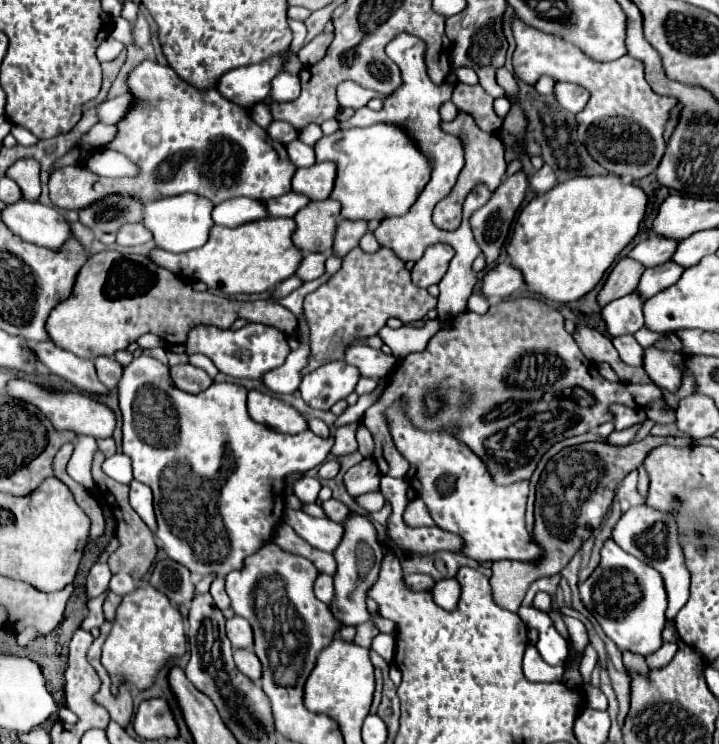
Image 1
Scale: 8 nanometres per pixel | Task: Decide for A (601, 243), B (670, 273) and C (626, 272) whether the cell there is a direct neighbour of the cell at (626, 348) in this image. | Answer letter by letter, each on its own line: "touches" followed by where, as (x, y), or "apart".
A: apart
B: apart
C: apart

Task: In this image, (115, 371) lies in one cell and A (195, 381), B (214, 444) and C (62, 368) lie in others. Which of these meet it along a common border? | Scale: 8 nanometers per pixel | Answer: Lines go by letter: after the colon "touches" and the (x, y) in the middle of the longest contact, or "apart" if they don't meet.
A: apart
B: touches (120, 379)
C: touches (98, 376)

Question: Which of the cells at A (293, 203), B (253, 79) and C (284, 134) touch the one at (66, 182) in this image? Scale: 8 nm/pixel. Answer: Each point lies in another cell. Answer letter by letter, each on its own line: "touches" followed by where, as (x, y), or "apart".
A: touches (279, 196)
B: touches (231, 100)
C: touches (273, 138)

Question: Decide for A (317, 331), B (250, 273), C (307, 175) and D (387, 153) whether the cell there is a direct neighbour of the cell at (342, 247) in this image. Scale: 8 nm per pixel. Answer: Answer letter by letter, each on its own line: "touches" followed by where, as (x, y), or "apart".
A: touches (349, 250)
B: apart
C: apart
D: touches (353, 220)

